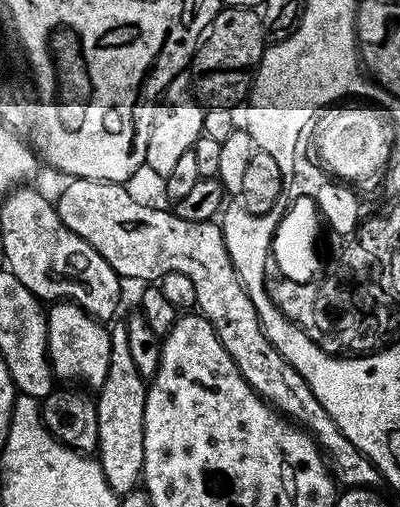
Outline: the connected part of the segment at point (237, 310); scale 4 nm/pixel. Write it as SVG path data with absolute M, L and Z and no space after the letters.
M75 178L66 181L66 186L62 188L61 195L55 198L57 215L75 236L83 236L107 264L121 277L139 277L147 284L156 283L164 274L171 272L183 272L183 276L191 279L191 284L195 284L195 296L199 313L215 328L215 336L219 336L219 344L227 348L227 356L235 360L235 368L251 384L251 388L261 397L264 402L268 402L278 414L284 416L288 421L306 429L317 441L317 449L321 451L328 467L329 473L342 487L352 488L354 486L364 486L366 488L377 488L382 485L383 479L373 461L363 452L359 452L356 441L347 436L331 420L329 413L319 404L315 396L313 386L296 370L294 363L281 355L271 344L271 340L265 335L265 329L261 323L259 312L251 300L251 296L241 283L241 277L237 274L237 269L233 266L231 256L227 252L225 237L220 225L216 221L196 222L195 220L183 220L172 209L160 210L157 206L148 206L145 202L140 202L128 189L128 185L119 182L104 182L94 178Z

